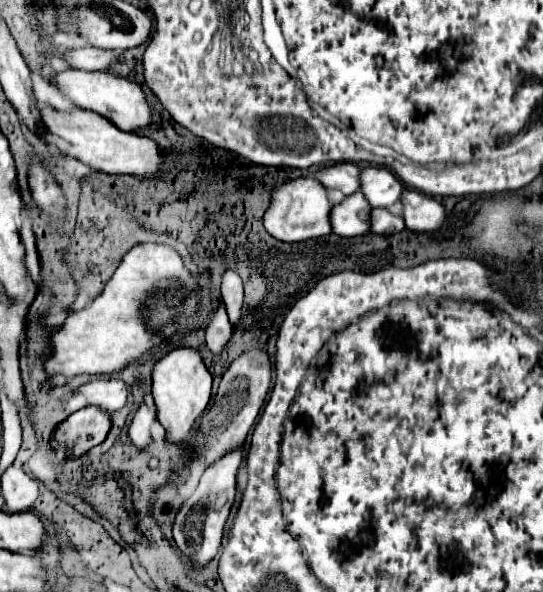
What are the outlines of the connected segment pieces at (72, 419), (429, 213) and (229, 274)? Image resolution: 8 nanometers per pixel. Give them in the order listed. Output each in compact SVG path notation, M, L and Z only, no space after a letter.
M87 406L63 420L51 434L51 448L63 450L69 458L79 458L101 444L111 430L109 414L97 406Z
M403 190L401 194L403 204L403 220L409 230L415 232L429 232L437 230L445 220L445 208L417 190Z
M225 270L221 280L221 298L227 306L227 314L231 324L237 324L241 318L241 306L243 306L243 282L237 272Z

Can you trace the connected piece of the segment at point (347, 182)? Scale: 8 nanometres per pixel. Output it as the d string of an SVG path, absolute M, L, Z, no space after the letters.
M339 162L335 166L325 166L315 172L315 180L321 182L325 188L337 188L345 196L359 190L359 174L361 168L351 162Z

